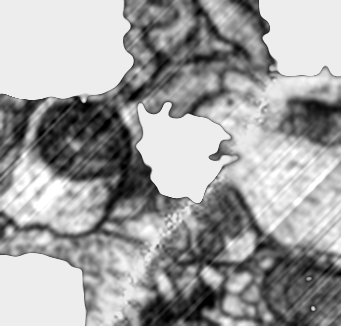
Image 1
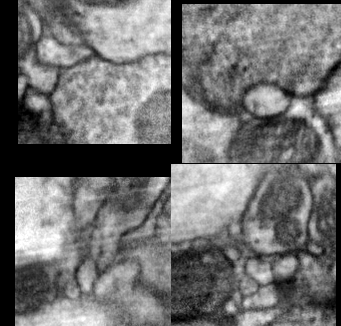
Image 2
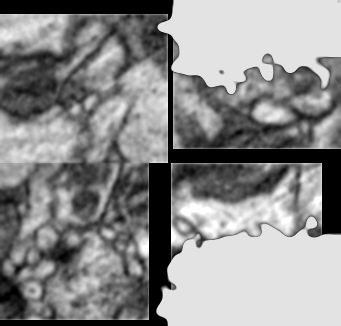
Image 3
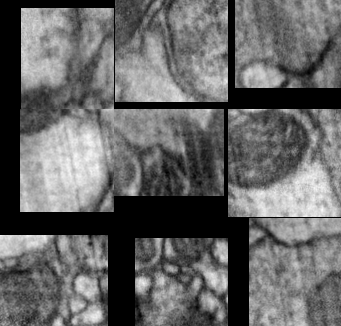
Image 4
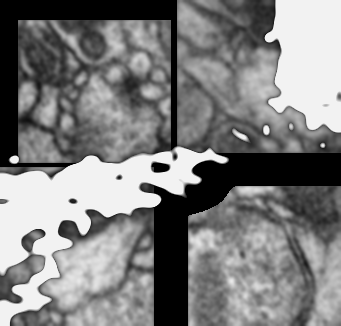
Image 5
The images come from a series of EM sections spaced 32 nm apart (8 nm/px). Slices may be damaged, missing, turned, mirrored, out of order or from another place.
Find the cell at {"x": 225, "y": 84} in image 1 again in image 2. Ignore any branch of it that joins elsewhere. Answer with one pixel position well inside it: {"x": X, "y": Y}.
{"x": 112, "y": 281}

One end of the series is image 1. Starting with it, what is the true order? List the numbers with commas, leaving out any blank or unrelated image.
1, 2, 4, 5, 3

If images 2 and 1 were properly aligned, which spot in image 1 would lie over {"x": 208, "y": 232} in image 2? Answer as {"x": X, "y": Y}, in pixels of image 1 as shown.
{"x": 290, "y": 241}

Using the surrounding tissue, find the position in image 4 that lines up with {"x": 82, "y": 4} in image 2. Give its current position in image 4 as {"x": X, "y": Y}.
{"x": 235, "y": 185}

